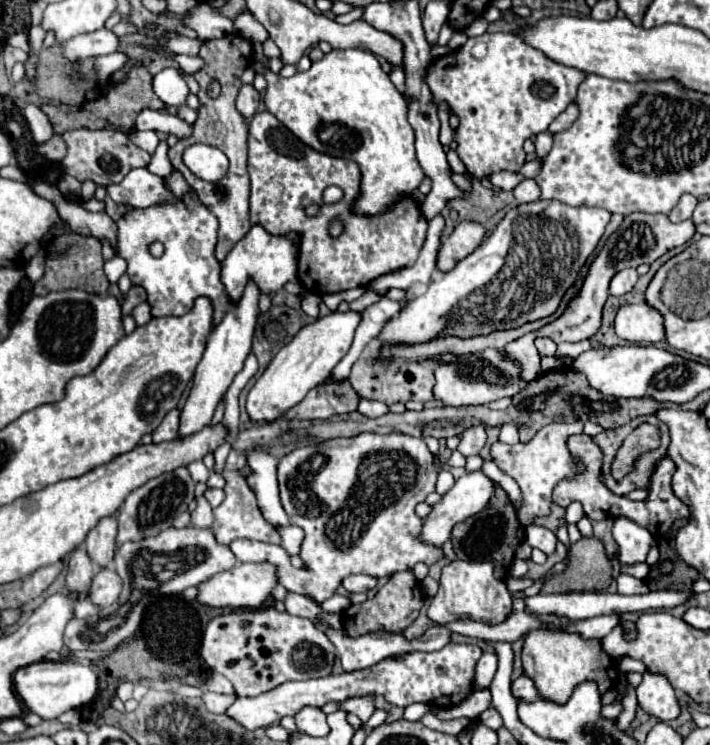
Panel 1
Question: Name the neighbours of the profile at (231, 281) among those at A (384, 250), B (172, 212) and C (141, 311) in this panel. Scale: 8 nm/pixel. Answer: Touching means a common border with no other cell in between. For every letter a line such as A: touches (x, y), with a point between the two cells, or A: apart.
A: touches (284, 234)
B: touches (222, 284)
C: apart

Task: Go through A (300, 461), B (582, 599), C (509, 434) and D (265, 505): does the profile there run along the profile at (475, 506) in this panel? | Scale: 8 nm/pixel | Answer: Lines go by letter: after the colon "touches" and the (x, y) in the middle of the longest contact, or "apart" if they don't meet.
A: touches (424, 538)
B: apart
C: apart
D: apart

